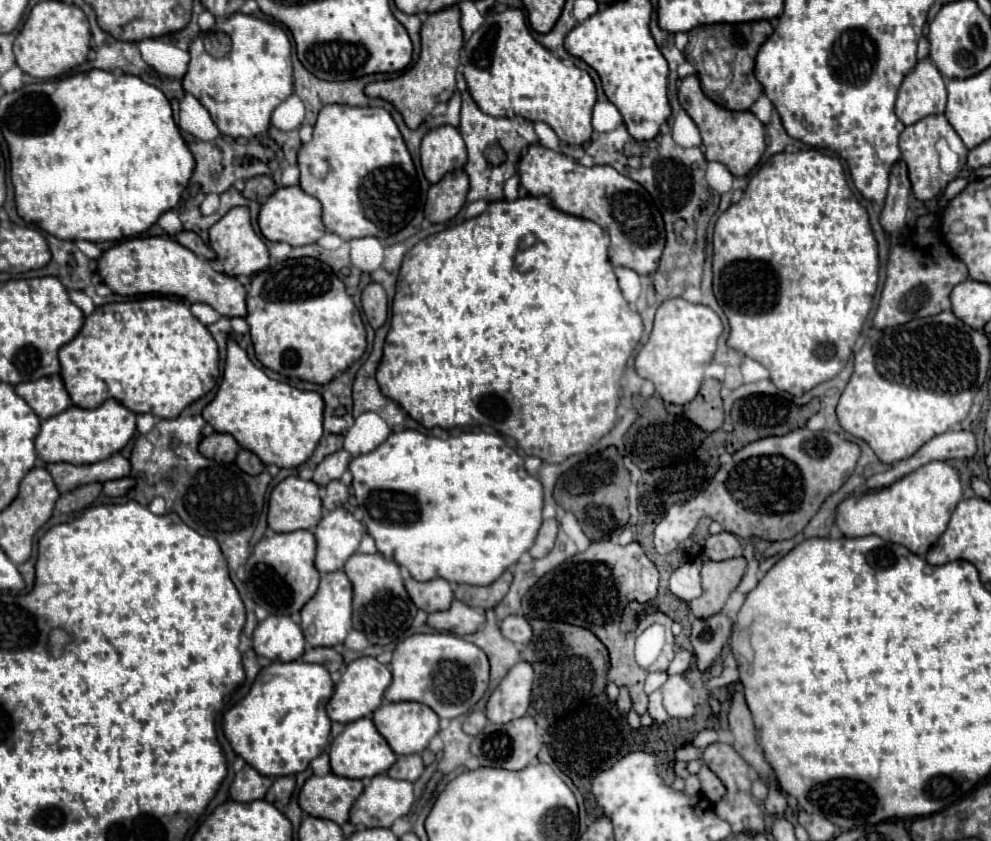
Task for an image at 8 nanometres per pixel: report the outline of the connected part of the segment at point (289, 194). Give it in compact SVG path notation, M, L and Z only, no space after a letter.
M278 187L268 197L268 201L260 207L258 227L268 241L286 241L292 247L310 245L326 233L326 227L322 225L322 219L320 219L320 211L322 211L320 201L304 193L300 187Z

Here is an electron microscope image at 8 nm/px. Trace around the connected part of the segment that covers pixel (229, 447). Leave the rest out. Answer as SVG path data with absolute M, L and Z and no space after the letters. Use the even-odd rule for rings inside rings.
M212 433L210 437L204 437L198 445L200 455L220 461L220 463L232 463L236 459L238 449L240 449L240 445L228 433Z

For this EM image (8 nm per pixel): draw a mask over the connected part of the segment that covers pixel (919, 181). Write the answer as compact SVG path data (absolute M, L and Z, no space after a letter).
M928 115L928 117L920 119L918 123L906 127L906 129L902 131L902 135L900 135L900 151L902 151L902 159L906 161L908 171L910 171L912 193L914 193L918 199L922 199L922 201L928 201L928 199L938 197L938 195L944 191L946 183L952 179L950 175L944 175L944 173L940 171L940 165L938 165L938 151L936 151L934 145L936 145L936 141L942 139L942 137L948 141L950 149L956 151L956 153L962 157L962 161L964 161L968 149L964 147L962 139L956 135L956 131L952 129L952 125L948 123L948 119L946 119L944 115Z

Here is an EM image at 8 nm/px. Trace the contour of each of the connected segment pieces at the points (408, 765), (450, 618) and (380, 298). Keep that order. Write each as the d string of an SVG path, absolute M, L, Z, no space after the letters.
M402 755L396 759L396 763L386 771L392 779L402 781L416 781L420 773L424 771L424 763L420 755Z
M452 601L452 607L440 613L430 613L426 621L436 631L448 631L454 635L466 635L476 631L484 623L484 611L474 609L462 601Z
M370 283L362 291L362 309L368 317L368 323L374 329L384 325L384 321L388 317L388 301L386 301L384 289L378 283Z

